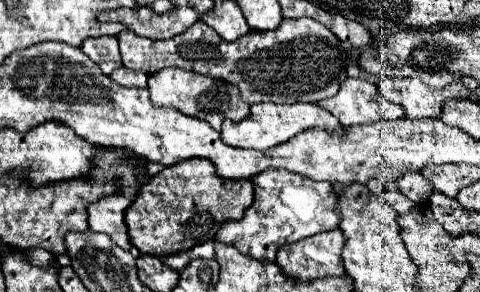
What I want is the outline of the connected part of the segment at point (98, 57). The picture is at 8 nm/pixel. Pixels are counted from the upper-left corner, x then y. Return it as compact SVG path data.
M101 36L85 40L79 46L99 68L103 74L111 74L113 70L121 68L121 54L119 54L119 42L115 36Z

